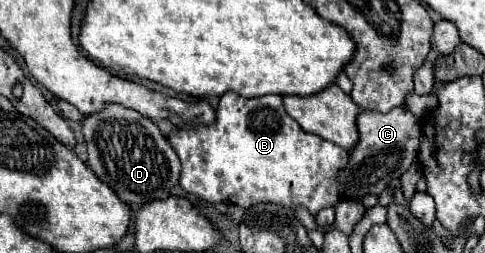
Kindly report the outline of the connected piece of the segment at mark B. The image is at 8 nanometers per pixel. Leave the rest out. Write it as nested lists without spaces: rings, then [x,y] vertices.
[[[225,94],[213,126],[175,130],[169,142],[181,160],[181,186],[209,202],[231,202],[243,208],[257,202],[303,206],[315,216],[321,208],[337,206],[345,198],[345,186],[337,180],[337,172],[347,166],[349,152],[319,136],[305,134],[285,112],[279,94],[259,98]]]

